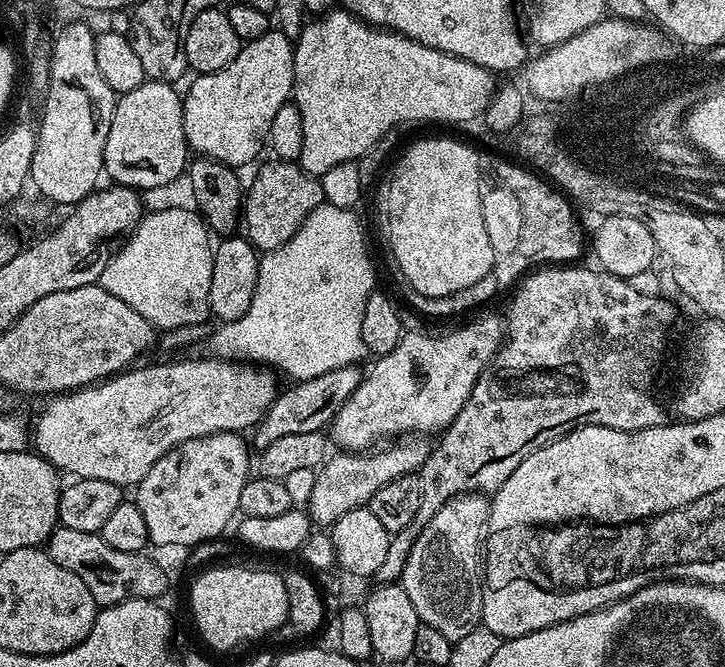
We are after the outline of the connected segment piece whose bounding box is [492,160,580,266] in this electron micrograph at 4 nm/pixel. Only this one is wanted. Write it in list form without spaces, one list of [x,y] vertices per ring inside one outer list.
[[[496,160],[492,164],[501,185],[508,188],[521,203],[524,231],[528,236],[528,244],[524,244],[524,256],[532,256],[532,264],[543,265],[545,262],[576,262],[580,256],[580,224],[576,221],[576,212],[571,208],[569,197],[557,190],[548,180],[541,178],[535,171],[527,167],[519,168],[508,160]]]

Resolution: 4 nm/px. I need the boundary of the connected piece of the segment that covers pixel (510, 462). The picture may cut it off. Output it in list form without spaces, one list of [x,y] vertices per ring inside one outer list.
[[[544,266],[533,276],[525,275],[519,281],[520,289],[516,292],[516,297],[512,300],[512,305],[508,308],[508,318],[506,316],[506,335],[503,337],[503,343],[500,344],[493,356],[491,362],[482,370],[478,382],[474,382],[474,390],[470,390],[470,398],[458,410],[454,422],[444,429],[440,440],[429,451],[426,462],[420,467],[418,473],[422,482],[422,506],[418,506],[418,514],[406,530],[395,533],[390,542],[390,550],[386,550],[386,558],[382,561],[382,566],[378,566],[374,580],[376,584],[394,584],[399,581],[400,575],[404,572],[406,558],[410,554],[410,546],[418,538],[418,534],[423,530],[424,524],[446,506],[456,496],[467,496],[469,494],[491,494],[497,488],[506,482],[506,478],[514,470],[518,470],[521,462],[526,462],[530,454],[539,448],[545,448],[551,440],[556,440],[560,436],[565,436],[567,432],[574,431],[575,428],[581,428],[589,424],[590,426],[606,426],[614,430],[623,432],[633,432],[634,430],[646,430],[647,428],[656,428],[665,423],[664,408],[658,401],[652,397],[652,383],[656,380],[656,367],[660,364],[660,351],[664,348],[664,339],[668,336],[668,331],[672,328],[672,323],[676,320],[676,308],[670,301],[664,300],[663,295],[651,296],[650,294],[640,294],[634,290],[634,287],[628,284],[623,276],[614,276],[610,272],[592,268],[576,268],[580,266]]]

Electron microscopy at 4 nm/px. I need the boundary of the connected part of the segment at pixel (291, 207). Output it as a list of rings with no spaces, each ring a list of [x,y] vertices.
[[[277,158],[270,160],[257,170],[242,200],[243,235],[261,254],[278,250],[290,242],[305,218],[318,205],[325,203],[323,186],[317,177],[310,175],[299,163]]]

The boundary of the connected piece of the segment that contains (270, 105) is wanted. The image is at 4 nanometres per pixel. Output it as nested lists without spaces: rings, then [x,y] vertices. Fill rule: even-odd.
[[[270,30],[262,38],[249,40],[239,54],[222,70],[206,72],[195,77],[196,81],[183,93],[184,129],[186,142],[193,153],[223,164],[241,166],[248,164],[269,143],[269,132],[274,116],[284,104],[289,103],[294,78],[293,41],[286,34]]]

